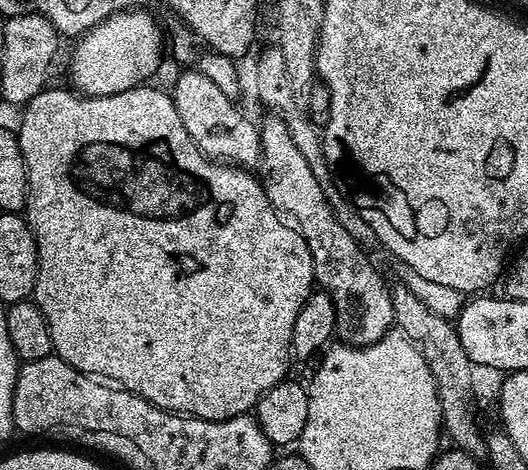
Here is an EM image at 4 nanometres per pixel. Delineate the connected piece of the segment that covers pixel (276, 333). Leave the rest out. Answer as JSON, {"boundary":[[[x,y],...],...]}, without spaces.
{"boundary":[[[141,86],[131,88],[122,94],[110,94],[109,96],[85,96],[75,91],[64,88],[45,87],[27,104],[23,105],[24,117],[20,120],[18,135],[20,138],[20,149],[28,175],[28,202],[26,205],[26,219],[32,236],[36,239],[36,290],[34,303],[40,307],[42,314],[48,323],[50,338],[52,339],[52,350],[55,355],[61,356],[66,363],[74,366],[79,372],[87,372],[89,376],[103,378],[113,385],[125,388],[136,396],[146,398],[154,406],[166,409],[167,412],[175,412],[186,416],[197,416],[200,420],[229,420],[232,416],[242,416],[251,413],[259,400],[266,394],[266,390],[273,388],[289,375],[288,360],[292,355],[292,331],[294,330],[294,318],[298,318],[298,310],[314,291],[314,277],[312,275],[312,255],[301,238],[299,231],[291,223],[282,219],[281,213],[268,200],[264,193],[263,183],[252,177],[253,173],[247,168],[233,166],[227,162],[217,162],[204,152],[186,134],[186,126],[182,126],[182,118],[178,118],[178,110],[174,106],[171,95],[160,88],[153,86]]]}

